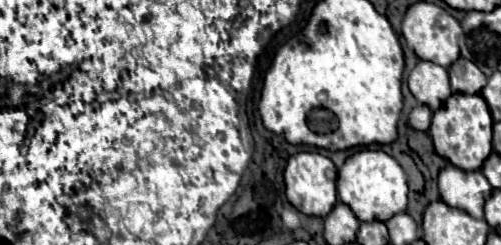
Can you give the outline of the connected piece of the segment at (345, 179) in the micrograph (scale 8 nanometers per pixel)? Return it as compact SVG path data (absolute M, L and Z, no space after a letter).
M359 150L353 156L347 158L343 168L339 170L339 180L337 180L337 192L339 200L353 208L353 214L361 222L371 222L371 220L389 220L397 212L403 212L407 208L407 176L399 162L385 154L383 150Z

